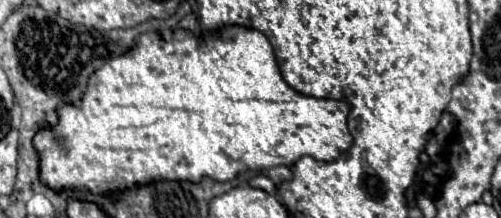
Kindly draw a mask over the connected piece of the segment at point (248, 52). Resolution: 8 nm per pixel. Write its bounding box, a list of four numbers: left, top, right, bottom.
[33,26,353,194]

